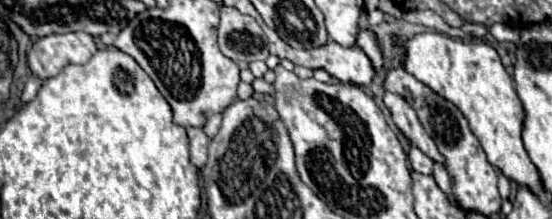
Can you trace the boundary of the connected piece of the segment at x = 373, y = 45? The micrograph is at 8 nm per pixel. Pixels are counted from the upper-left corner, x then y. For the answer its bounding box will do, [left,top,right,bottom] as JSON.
[356,28,384,70]

